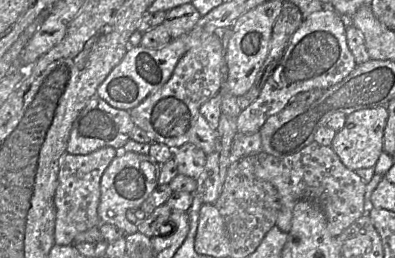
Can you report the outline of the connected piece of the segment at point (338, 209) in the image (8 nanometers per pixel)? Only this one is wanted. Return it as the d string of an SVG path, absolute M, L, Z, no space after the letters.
M313 141L298 152L282 157L262 152L254 174L271 183L279 193L281 209L275 225L285 233L291 228L293 208L299 200L310 200L319 205L326 216L328 230L335 237L365 214L366 183L341 162L331 146Z

